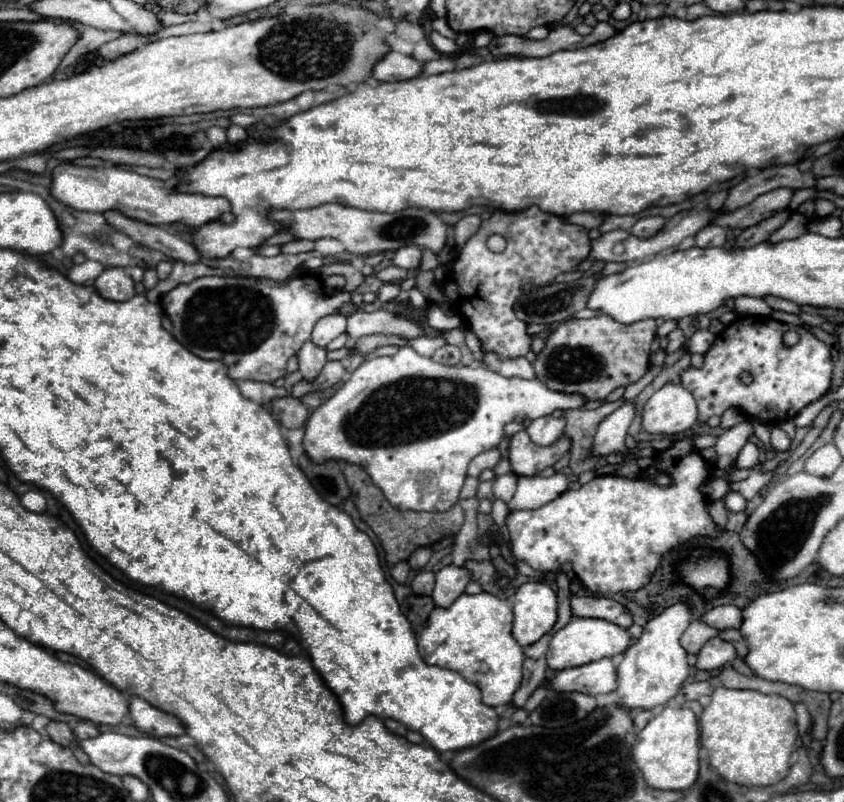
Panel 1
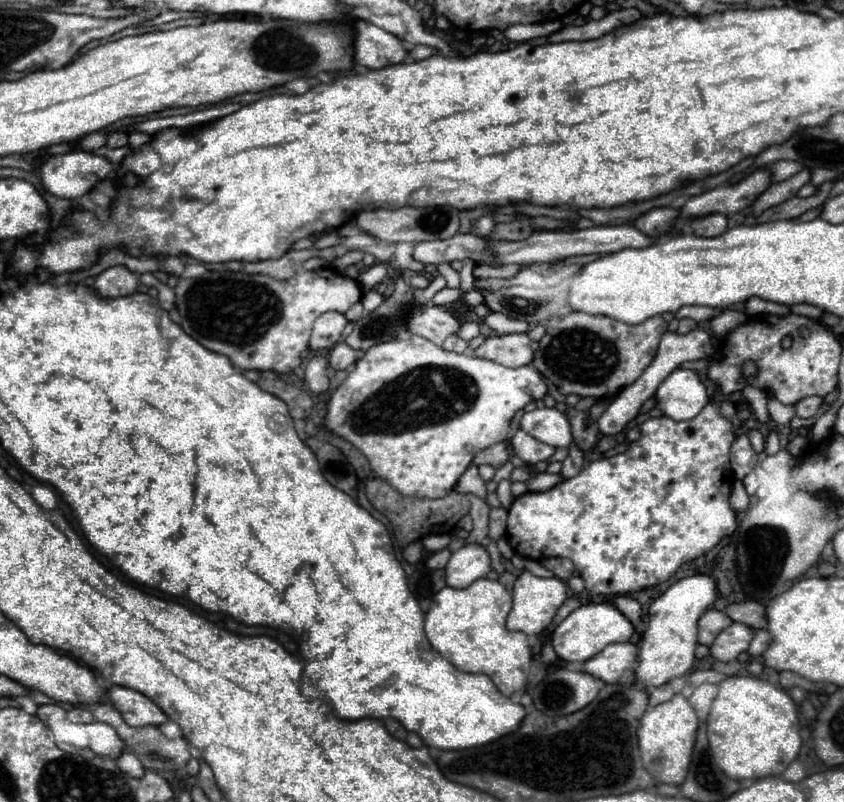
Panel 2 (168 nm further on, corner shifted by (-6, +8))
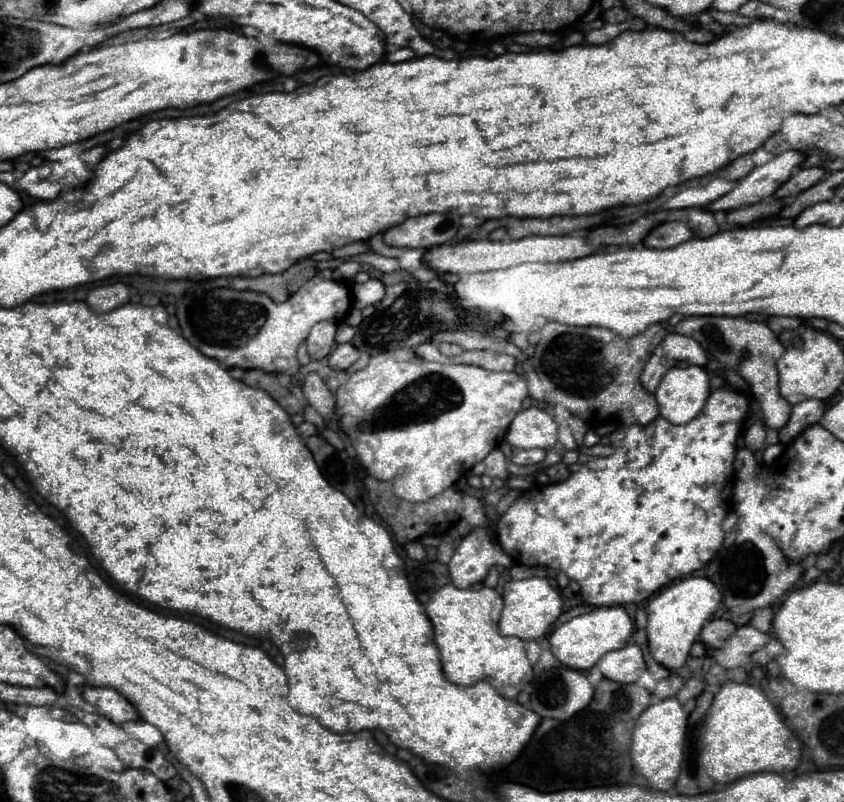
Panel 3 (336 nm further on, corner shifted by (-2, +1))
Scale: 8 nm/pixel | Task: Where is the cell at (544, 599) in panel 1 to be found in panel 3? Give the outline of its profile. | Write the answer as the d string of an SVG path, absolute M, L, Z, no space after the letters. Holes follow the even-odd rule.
M544 577L509 581L503 591L503 599L505 599L505 609L499 621L501 635L513 635L525 641L541 639L549 631L551 623L563 612L563 599L560 591Z

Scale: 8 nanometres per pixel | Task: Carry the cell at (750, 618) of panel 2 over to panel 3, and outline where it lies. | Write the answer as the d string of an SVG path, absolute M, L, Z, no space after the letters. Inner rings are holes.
M765 607L765 609L757 609L749 621L751 627L763 631L763 633L771 633L771 621L773 621L773 609Z

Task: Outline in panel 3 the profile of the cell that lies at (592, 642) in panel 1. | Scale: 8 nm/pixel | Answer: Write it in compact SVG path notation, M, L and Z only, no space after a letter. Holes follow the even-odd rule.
M623 606L593 607L591 613L573 617L571 621L563 623L561 627L557 627L551 633L551 637L549 637L551 653L565 667L579 669L579 671L589 671L605 653L625 647L625 643L631 637L633 630L634 622L629 619L629 615Z

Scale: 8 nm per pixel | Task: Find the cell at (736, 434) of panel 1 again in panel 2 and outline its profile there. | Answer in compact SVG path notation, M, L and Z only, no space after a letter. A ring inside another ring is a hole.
M745 434L737 436L733 446L731 446L731 466L735 472L735 478L743 478L745 474L749 474L753 470L753 460L755 460L755 452L749 444L749 438Z

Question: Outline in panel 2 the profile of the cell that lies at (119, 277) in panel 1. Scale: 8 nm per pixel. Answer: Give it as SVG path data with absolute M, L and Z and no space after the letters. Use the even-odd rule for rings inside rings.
M115 266L97 276L95 290L105 298L119 298L119 296L135 294L137 284L139 284L139 280L131 270L127 270L123 266Z

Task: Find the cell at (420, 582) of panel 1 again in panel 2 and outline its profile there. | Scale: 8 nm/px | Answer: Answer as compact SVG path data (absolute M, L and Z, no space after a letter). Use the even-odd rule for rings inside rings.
M443 548L443 550L435 552L435 554L431 554L431 558L427 560L427 566L429 568L443 568L447 564L449 556L451 556L451 550L449 548Z

